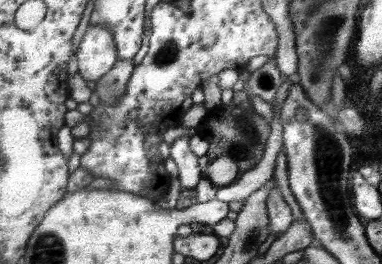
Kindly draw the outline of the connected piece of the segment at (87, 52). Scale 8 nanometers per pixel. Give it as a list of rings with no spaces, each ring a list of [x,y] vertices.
[[[91,25],[75,53],[79,57],[81,74],[90,81],[98,82],[113,69],[116,59],[113,32],[105,25]]]

